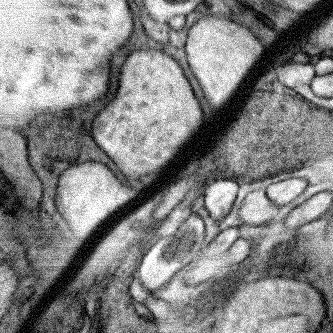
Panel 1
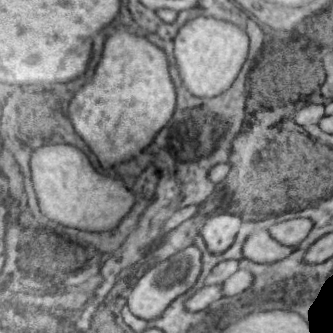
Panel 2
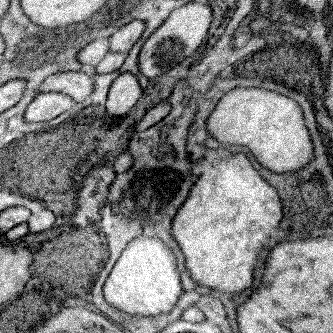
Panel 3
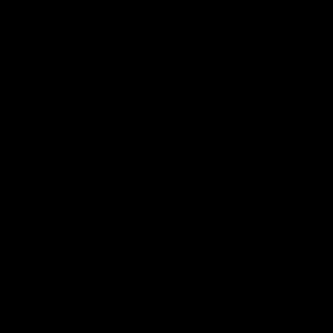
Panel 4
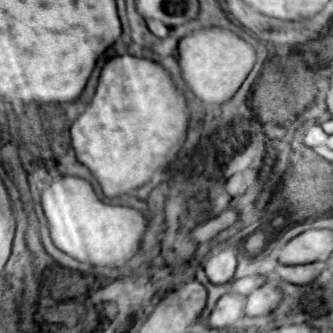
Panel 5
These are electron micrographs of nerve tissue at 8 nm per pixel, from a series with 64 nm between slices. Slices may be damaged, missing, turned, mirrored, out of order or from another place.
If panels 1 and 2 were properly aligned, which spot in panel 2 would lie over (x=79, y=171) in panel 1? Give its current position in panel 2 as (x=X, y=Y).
(x=52, y=151)

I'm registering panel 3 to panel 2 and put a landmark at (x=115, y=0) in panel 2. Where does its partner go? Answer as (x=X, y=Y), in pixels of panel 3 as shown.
(x=244, y=323)

